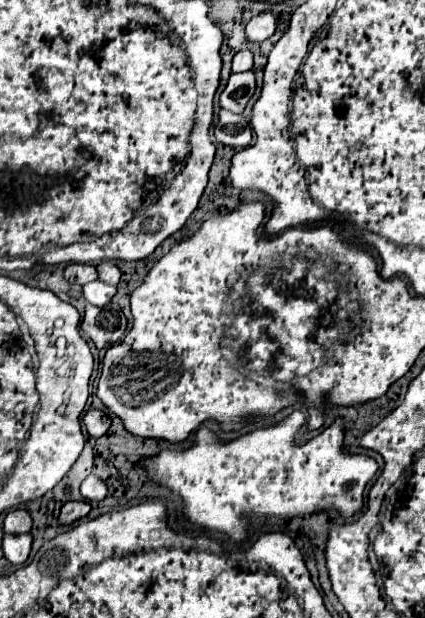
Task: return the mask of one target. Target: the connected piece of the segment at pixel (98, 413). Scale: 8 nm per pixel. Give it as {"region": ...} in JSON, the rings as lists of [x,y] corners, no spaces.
{"region":[[[88,410],[84,414],[84,426],[86,430],[94,436],[94,438],[100,438],[102,434],[108,432],[110,428],[110,416],[104,412],[104,410]]]}

